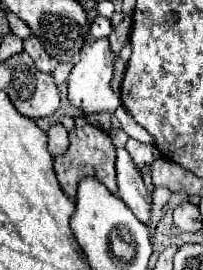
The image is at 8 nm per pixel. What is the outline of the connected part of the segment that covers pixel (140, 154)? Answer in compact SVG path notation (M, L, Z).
M129 139L127 145L125 145L125 149L129 151L129 155L133 157L133 161L135 161L139 167L145 165L145 163L153 163L155 159L161 157L161 153L159 153L157 147L139 143L139 141L135 141L135 139Z

